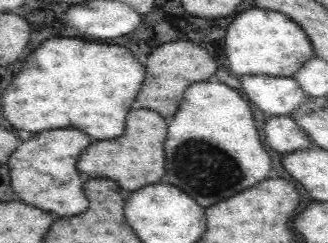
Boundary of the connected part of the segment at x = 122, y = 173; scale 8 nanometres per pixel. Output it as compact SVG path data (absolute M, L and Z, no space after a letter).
M130 110L128 112L128 130L116 140L94 142L80 154L80 172L92 178L110 178L120 182L124 190L138 190L146 184L154 184L164 176L164 138L166 122L154 110Z

